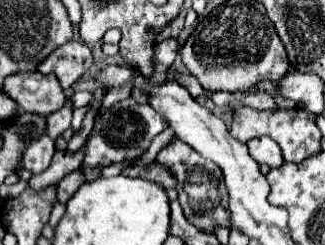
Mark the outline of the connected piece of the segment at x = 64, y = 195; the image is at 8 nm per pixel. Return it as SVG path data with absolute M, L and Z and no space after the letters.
M77 169L77 171L69 173L63 181L59 181L59 183L55 185L55 191L57 191L57 201L59 201L59 203L67 203L67 201L73 197L73 193L75 193L81 185L83 185L83 175L81 175L81 169Z

